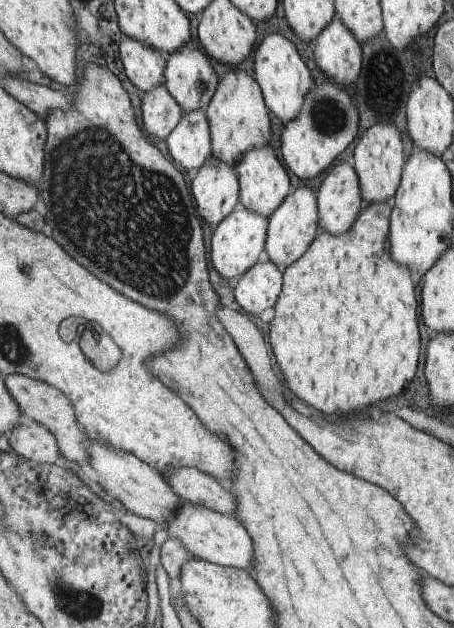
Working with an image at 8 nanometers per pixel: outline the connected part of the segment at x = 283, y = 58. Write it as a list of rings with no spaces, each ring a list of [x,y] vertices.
[[[279,33],[270,34],[272,35],[266,36],[261,47],[255,51],[255,79],[260,84],[261,91],[264,91],[264,102],[269,106],[269,111],[285,125],[292,122],[304,107],[306,96],[313,87],[313,77],[289,39]]]

